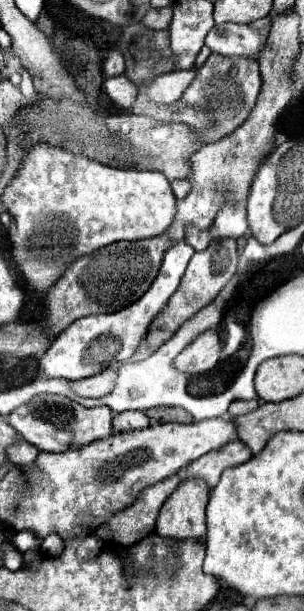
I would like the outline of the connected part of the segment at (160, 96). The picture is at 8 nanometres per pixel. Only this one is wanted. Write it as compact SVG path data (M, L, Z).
M174 70L162 76L156 76L148 84L140 84L140 92L146 92L154 102L172 104L178 102L188 88L188 84L196 78L196 70Z

